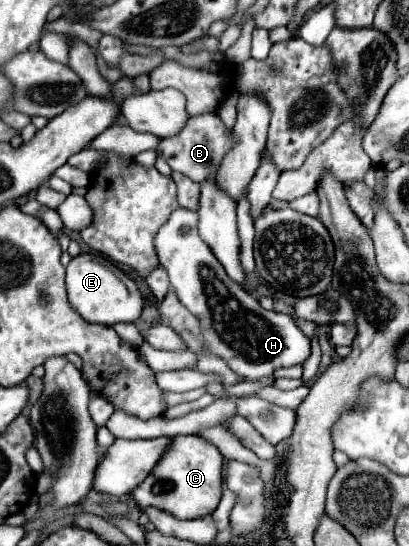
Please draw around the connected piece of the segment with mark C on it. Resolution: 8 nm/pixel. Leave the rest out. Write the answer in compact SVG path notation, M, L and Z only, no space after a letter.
M176 436L152 474L136 490L132 490L132 498L142 510L146 506L156 506L180 520L208 516L216 510L222 498L222 466L224 456L202 436Z

